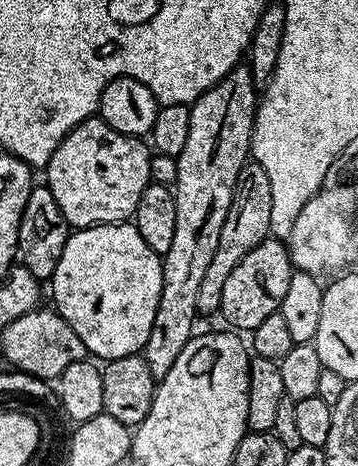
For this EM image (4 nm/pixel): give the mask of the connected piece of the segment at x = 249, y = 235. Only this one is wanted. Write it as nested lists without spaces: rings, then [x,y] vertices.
[[[246,161],[245,167],[239,172],[233,189],[231,208],[227,212],[227,220],[223,220],[223,232],[219,232],[219,248],[215,248],[215,257],[207,267],[207,273],[199,284],[199,293],[195,299],[198,315],[205,316],[212,312],[220,311],[223,300],[223,284],[227,284],[227,276],[235,269],[235,264],[251,252],[265,238],[270,237],[271,212],[271,180],[267,180],[265,167],[258,162]]]

